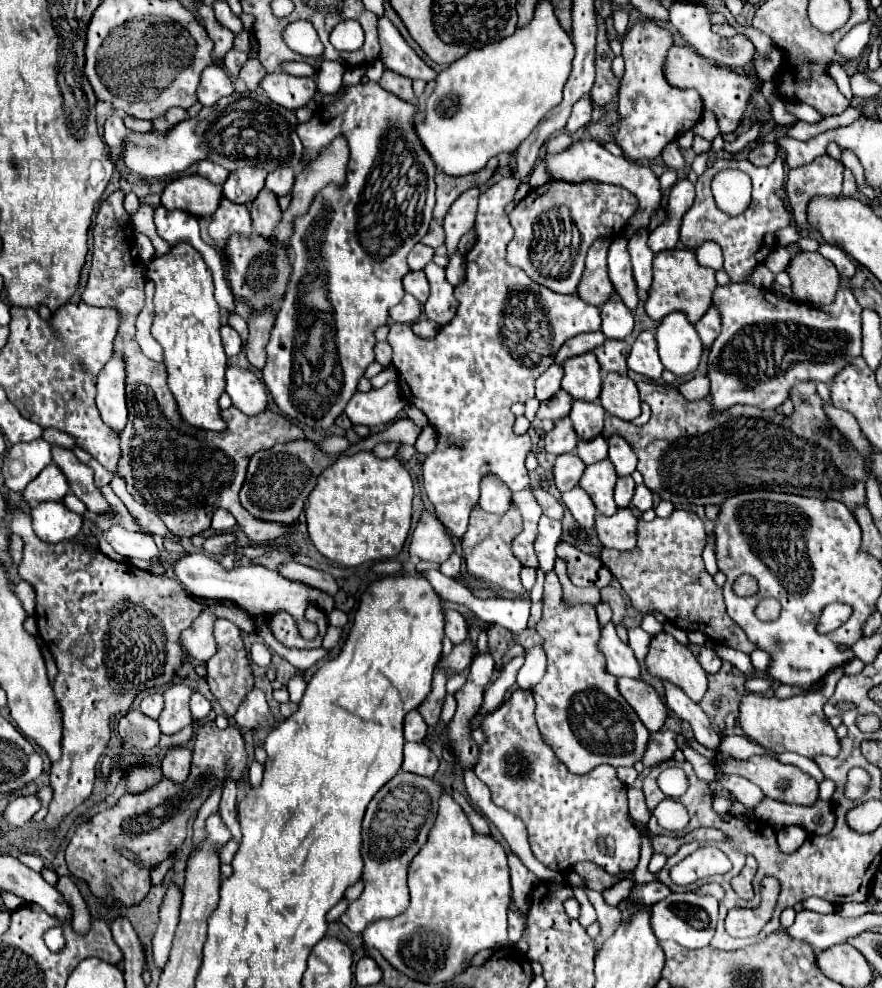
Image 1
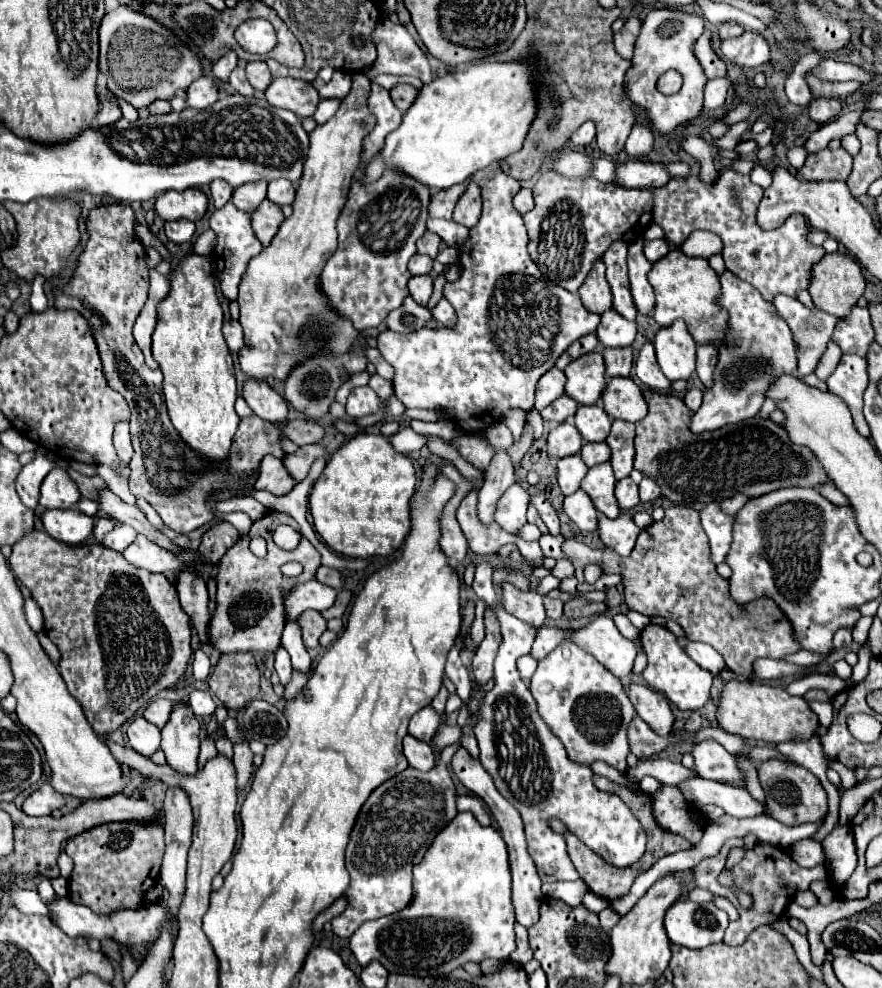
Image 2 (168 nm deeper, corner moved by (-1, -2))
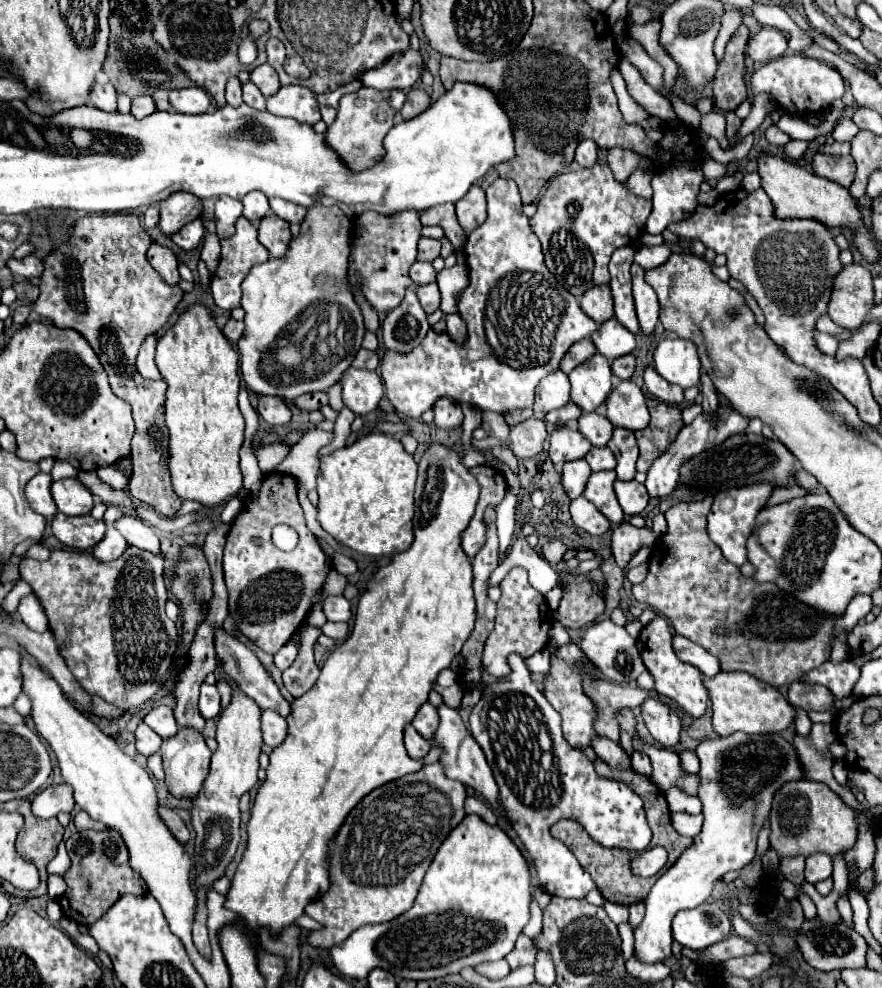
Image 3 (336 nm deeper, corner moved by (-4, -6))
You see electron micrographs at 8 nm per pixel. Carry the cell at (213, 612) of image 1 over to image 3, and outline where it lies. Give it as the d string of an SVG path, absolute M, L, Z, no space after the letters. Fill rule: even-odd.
M276 471L266 473L258 493L248 493L248 497L244 499L242 511L230 523L230 531L224 547L224 581L228 587L228 609L236 619L240 633L270 655L276 655L278 649L286 645L294 637L294 633L300 629L300 625L306 621L308 611L312 609L312 597L322 589L328 573L332 571L332 563L328 563L326 553L318 545L318 539L306 527L296 491L298 491L298 485L292 475L284 475ZM278 523L286 523L298 531L298 537L300 537L298 547L290 553L276 549L270 539L272 527Z

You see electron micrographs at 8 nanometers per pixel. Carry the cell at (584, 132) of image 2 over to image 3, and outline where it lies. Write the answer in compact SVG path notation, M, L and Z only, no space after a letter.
M586 139L586 141L582 141L580 145L578 145L578 149L576 149L576 157L574 157L576 161L578 161L578 165L580 167L592 167L596 161L598 161L598 145L592 141L592 139Z

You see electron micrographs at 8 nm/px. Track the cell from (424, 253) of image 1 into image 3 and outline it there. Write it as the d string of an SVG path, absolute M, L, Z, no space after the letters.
M416 261L410 267L410 277L412 277L412 281L416 285L428 285L428 283L436 281L436 271L434 271L432 263L420 263L420 261Z

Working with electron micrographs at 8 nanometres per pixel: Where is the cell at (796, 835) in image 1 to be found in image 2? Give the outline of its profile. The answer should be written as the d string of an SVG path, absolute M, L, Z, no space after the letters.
M801 839L801 841L793 843L791 857L797 865L803 865L803 867L821 865L821 861L825 861L825 853L823 853L821 843L813 841L813 839Z

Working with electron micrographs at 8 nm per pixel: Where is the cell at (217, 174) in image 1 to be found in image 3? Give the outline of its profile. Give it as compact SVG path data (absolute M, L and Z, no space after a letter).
M220 197L214 211L216 235L218 239L226 239L234 235L234 225L242 217L242 203L232 201L232 197Z

